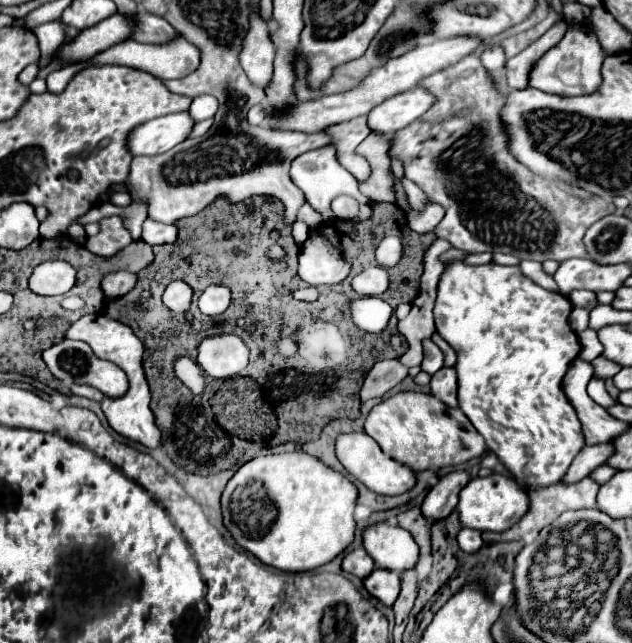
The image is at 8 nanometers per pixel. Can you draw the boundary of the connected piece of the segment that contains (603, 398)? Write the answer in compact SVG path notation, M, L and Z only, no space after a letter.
M592 379L592 381L590 381L590 385L588 385L588 395L590 395L596 403L600 403L600 405L614 405L614 403L616 403L616 401L606 393L604 381L600 381L600 379Z

